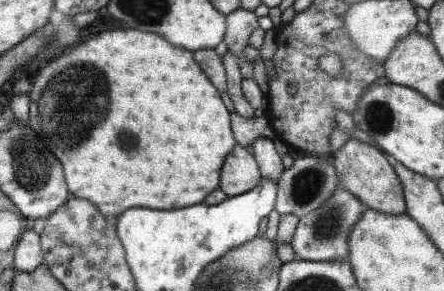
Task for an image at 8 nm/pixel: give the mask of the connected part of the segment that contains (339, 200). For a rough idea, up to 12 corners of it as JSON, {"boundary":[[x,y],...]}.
{"boundary":[[338,179],[298,222],[298,259],[348,260],[366,207]]}

